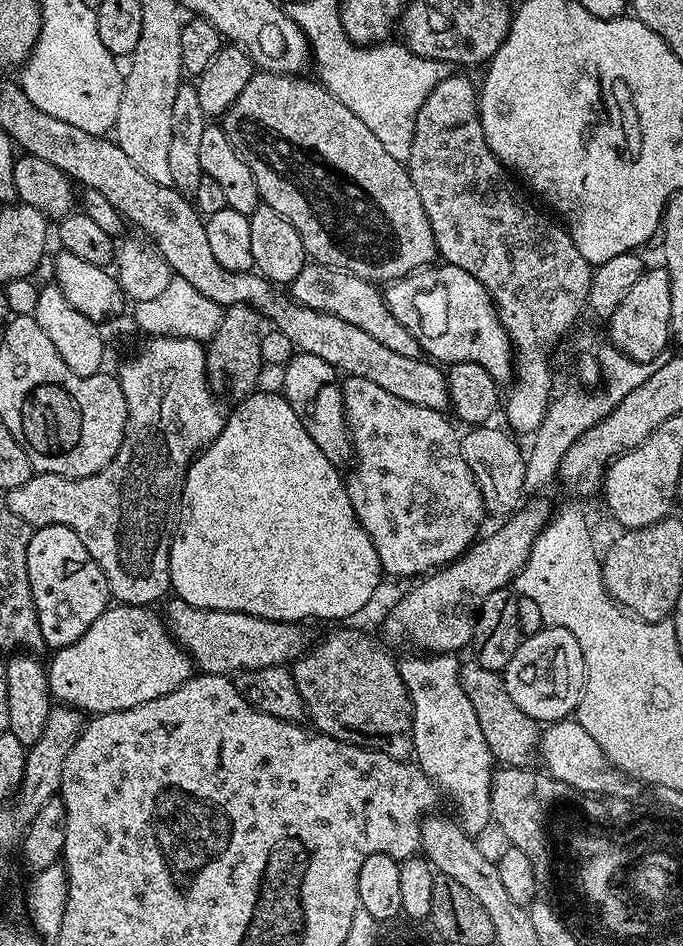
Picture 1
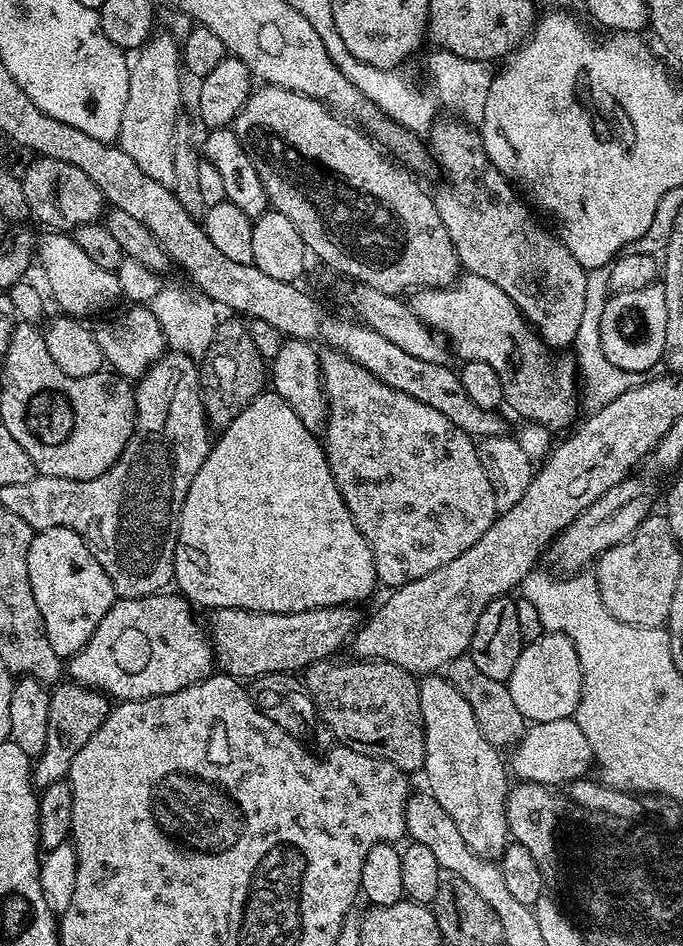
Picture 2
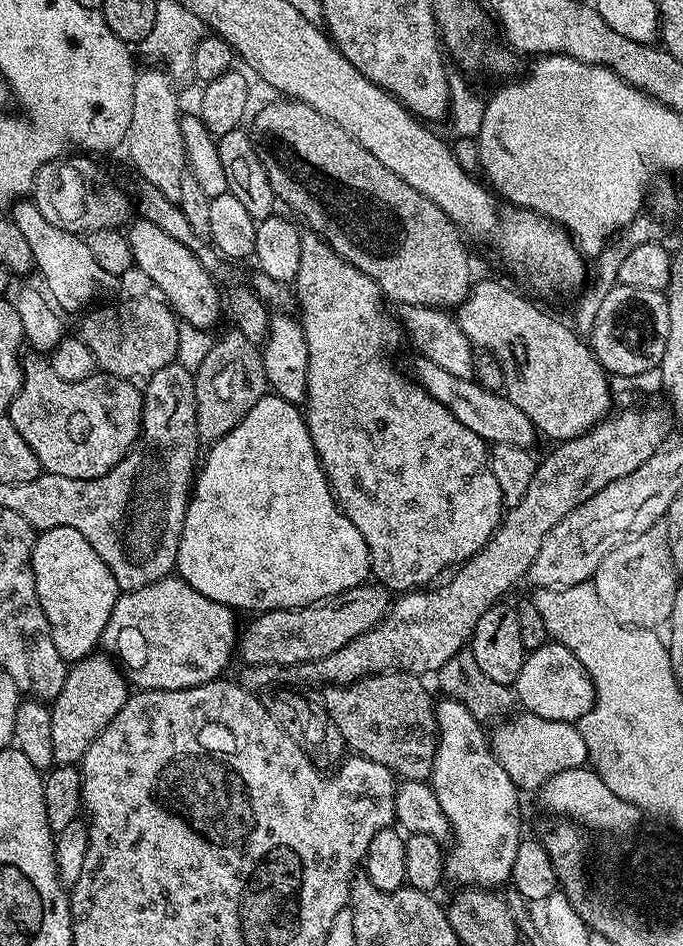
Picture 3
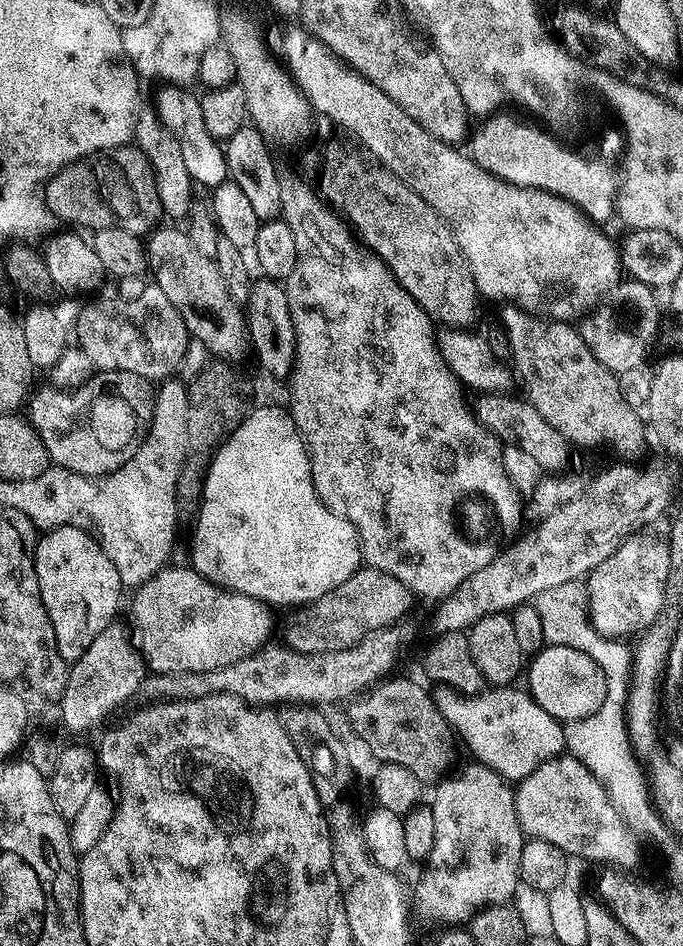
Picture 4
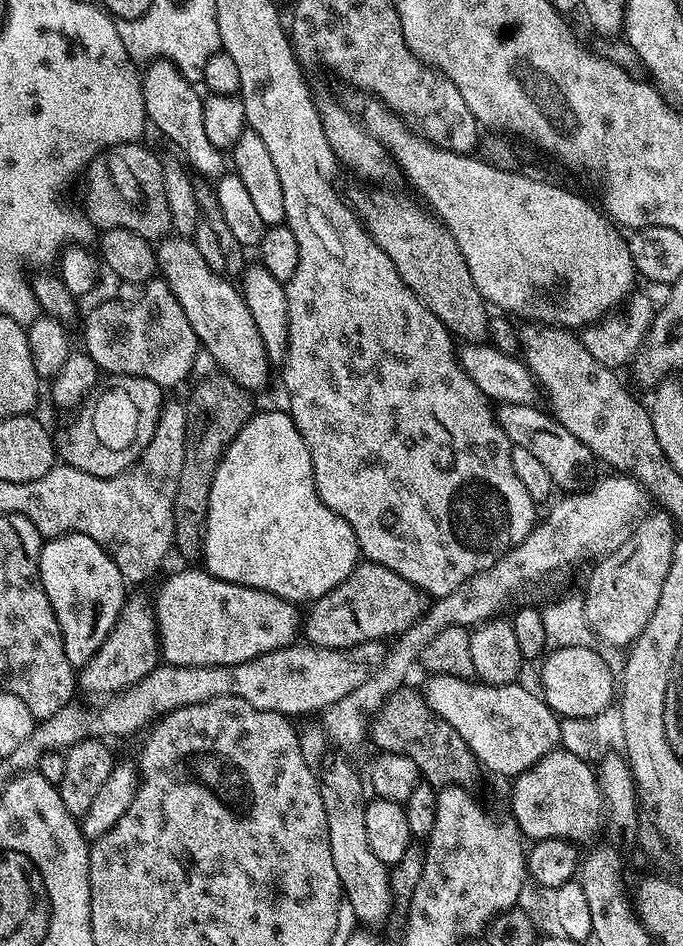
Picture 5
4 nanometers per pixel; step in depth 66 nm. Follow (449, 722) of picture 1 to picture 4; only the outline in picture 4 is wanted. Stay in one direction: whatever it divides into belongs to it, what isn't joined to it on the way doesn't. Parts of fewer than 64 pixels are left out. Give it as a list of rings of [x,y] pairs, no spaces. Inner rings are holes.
[[[471,763],[435,785],[436,797],[430,801],[434,814],[434,850],[426,862],[428,869],[420,885],[414,888],[419,905],[421,902],[430,915],[445,920],[448,926],[463,925],[476,910],[489,904],[509,903],[520,884],[520,859],[526,837],[520,827],[513,785],[487,765]]]

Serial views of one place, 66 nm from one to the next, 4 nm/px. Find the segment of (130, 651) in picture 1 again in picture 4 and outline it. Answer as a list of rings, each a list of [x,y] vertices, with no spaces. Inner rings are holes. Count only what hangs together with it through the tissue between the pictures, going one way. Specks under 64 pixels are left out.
[[[165,566],[132,596],[130,636],[138,645],[147,671],[160,676],[175,672],[222,670],[252,656],[269,643],[272,616],[269,605],[209,583],[190,566]]]

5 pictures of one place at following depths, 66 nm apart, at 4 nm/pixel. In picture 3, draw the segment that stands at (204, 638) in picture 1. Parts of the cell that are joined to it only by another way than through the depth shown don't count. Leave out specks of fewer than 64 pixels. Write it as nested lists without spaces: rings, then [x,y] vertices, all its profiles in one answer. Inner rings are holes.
[[[365,582],[345,592],[334,594],[317,604],[308,604],[304,608],[275,608],[273,612],[261,612],[251,617],[248,625],[243,625],[238,636],[238,656],[244,659],[245,665],[278,664],[291,666],[314,662],[326,654],[334,654],[334,650],[342,650],[346,642],[354,642],[366,630],[370,630],[387,614],[390,607],[390,592],[379,582]]]

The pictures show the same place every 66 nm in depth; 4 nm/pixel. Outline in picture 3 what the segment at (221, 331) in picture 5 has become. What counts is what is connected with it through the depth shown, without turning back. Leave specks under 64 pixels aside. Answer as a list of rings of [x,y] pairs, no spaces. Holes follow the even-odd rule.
[[[143,218],[133,219],[127,225],[126,235],[133,265],[140,268],[142,274],[149,275],[155,289],[173,313],[184,324],[205,330],[213,329],[220,312],[222,316],[222,292],[220,296],[213,280],[215,277],[198,262],[197,256],[177,239],[171,238],[164,230]]]

